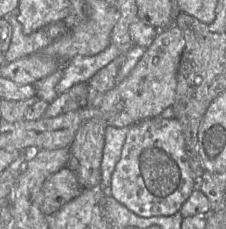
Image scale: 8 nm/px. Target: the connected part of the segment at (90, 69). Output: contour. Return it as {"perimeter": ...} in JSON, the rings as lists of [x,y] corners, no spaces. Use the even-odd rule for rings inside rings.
{"perimeter":[[[114,44],[94,56],[77,55],[63,68],[63,74],[56,85],[57,95],[78,83],[87,83],[100,69],[108,65],[119,55]]]}

